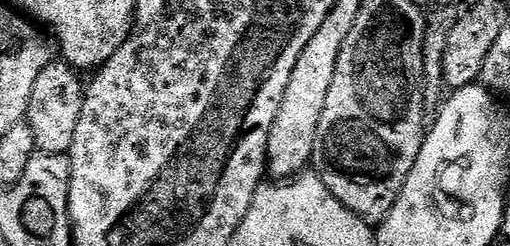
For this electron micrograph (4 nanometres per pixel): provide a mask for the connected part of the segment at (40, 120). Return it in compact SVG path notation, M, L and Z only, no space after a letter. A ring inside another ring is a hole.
M60 59L53 60L38 75L38 83L34 85L32 99L28 104L27 124L32 126L37 150L41 153L67 154L74 143L74 131L78 131L78 123L84 106L85 82Z

